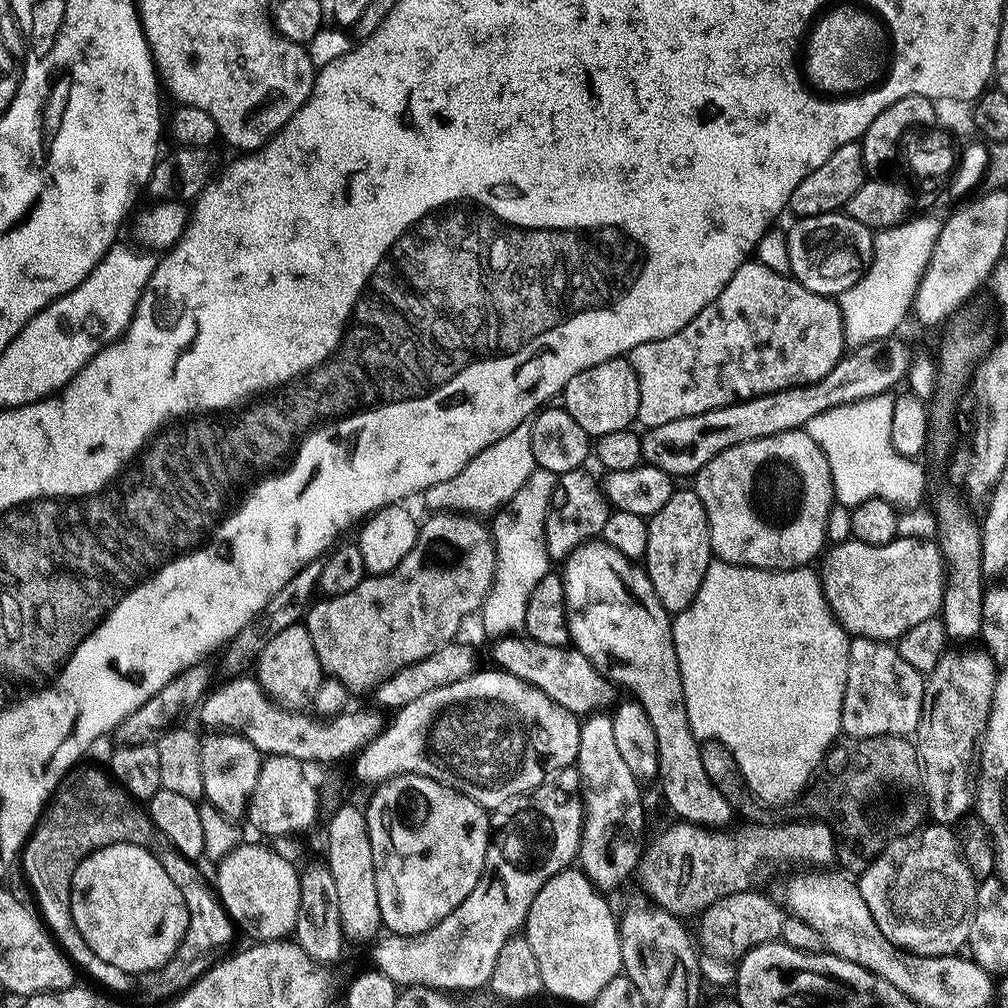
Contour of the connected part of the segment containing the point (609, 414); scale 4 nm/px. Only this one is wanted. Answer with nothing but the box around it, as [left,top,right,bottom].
[562,358,638,438]

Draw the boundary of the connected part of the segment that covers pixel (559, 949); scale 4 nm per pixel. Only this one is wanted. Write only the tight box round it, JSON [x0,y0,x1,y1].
[526,866,621,1004]

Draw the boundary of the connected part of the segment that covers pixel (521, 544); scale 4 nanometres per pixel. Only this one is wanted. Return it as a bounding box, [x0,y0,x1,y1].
[482,467,557,638]

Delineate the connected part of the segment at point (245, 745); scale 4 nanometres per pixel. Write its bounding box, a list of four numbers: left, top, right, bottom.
[200,730,262,818]

